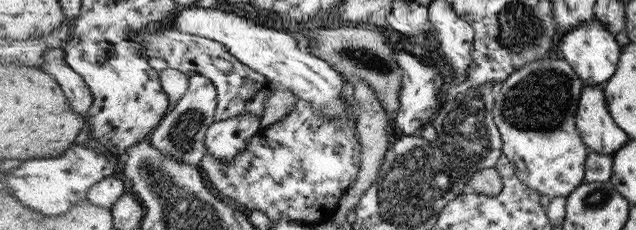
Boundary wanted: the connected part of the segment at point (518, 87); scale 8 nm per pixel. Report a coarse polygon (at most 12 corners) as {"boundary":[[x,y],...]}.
{"boundary":[[550,57],[493,87],[505,157],[540,194],[584,182],[585,82]]}

